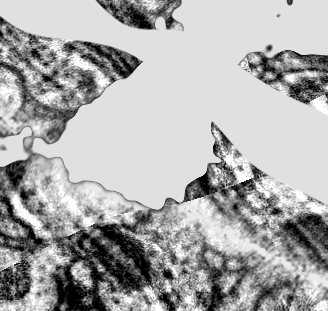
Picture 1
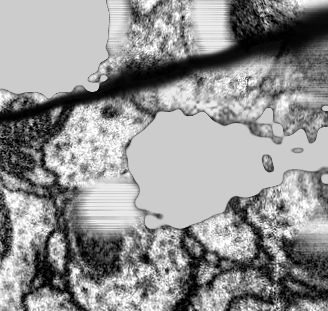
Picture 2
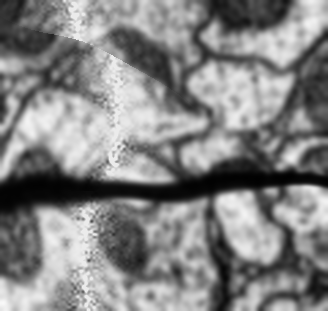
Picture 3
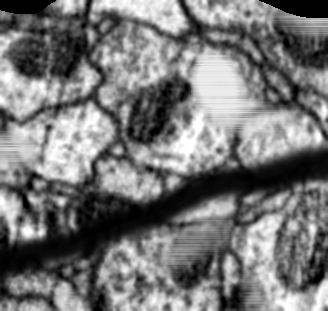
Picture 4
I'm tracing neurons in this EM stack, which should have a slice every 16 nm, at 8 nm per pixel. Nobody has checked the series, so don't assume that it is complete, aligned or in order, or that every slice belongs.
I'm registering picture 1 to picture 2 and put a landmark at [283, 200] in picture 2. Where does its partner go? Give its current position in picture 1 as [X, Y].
[272, 195]

